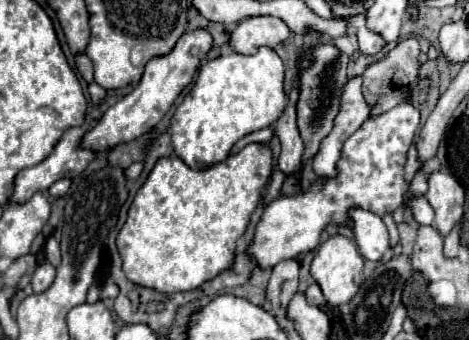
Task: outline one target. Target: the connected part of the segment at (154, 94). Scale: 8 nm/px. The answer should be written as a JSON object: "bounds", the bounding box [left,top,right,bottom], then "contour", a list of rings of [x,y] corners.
{"bounds":[82,27,214,151],"contour":[[[200,27],[200,29],[184,33],[168,55],[150,59],[144,67],[140,85],[104,113],[104,117],[98,121],[98,125],[84,135],[82,145],[88,149],[94,149],[94,151],[106,151],[110,147],[116,147],[118,143],[134,141],[136,137],[154,129],[162,121],[162,117],[170,111],[170,107],[174,105],[174,101],[178,99],[182,89],[186,85],[190,85],[190,81],[200,65],[200,59],[206,57],[206,53],[212,49],[212,45],[214,43],[212,43],[210,31]]]}

